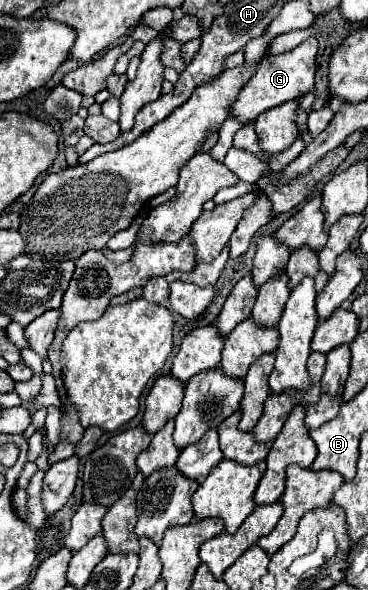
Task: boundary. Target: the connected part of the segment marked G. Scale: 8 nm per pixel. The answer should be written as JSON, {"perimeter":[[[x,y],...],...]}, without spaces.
{"perimeter":[[[311,36],[305,42],[301,42],[297,48],[277,54],[277,56],[265,56],[259,62],[257,72],[249,78],[249,82],[241,88],[239,96],[235,98],[235,102],[229,108],[229,116],[237,118],[243,126],[245,124],[253,124],[257,120],[257,116],[273,106],[279,106],[283,102],[289,102],[297,96],[307,94],[309,90],[313,90],[313,82],[315,82],[315,58],[317,58],[317,40]]]}

